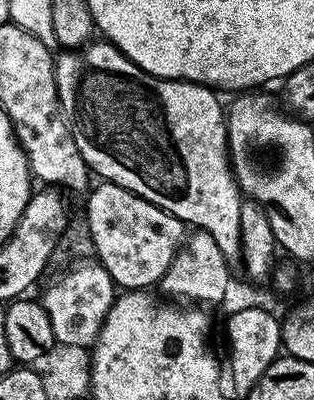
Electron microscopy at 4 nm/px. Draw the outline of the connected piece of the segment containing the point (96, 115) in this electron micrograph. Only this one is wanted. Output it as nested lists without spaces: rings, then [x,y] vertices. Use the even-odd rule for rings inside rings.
[[[108,40],[90,41],[89,45],[82,46],[80,50],[62,49],[56,55],[54,64],[55,84],[58,85],[58,100],[61,102],[61,113],[65,117],[65,122],[70,128],[71,136],[78,144],[79,152],[82,153],[83,160],[86,162],[90,171],[98,179],[106,182],[114,182],[123,188],[127,188],[131,193],[137,194],[143,200],[155,204],[159,208],[166,210],[168,214],[174,214],[180,222],[188,224],[198,230],[211,232],[215,236],[215,244],[219,244],[219,252],[223,252],[225,261],[230,264],[241,262],[241,233],[239,232],[239,212],[243,195],[237,179],[233,176],[233,168],[229,164],[229,137],[225,131],[227,121],[226,111],[223,109],[223,102],[216,98],[210,87],[199,82],[182,82],[175,78],[156,78],[143,68],[135,65],[131,59],[125,55],[117,46]]]

